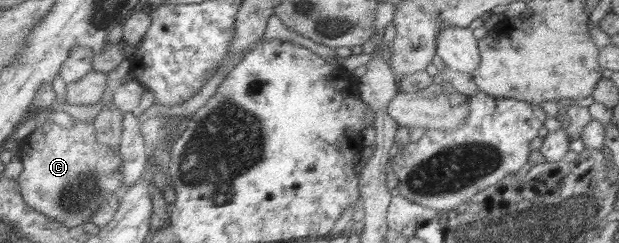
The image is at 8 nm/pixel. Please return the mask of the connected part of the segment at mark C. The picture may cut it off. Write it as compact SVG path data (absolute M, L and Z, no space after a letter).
M75 118L70 129L48 120L22 141L19 154L24 162L24 171L18 183L24 200L38 212L48 214L48 217L68 226L80 226L87 221L93 221L100 204L110 195L117 194L126 176L122 173L122 153L118 148L108 147L98 141L92 119L81 121Z

